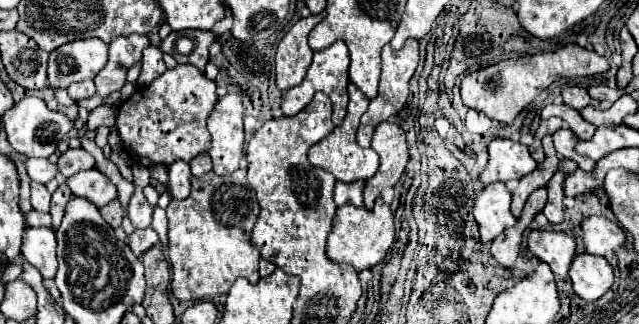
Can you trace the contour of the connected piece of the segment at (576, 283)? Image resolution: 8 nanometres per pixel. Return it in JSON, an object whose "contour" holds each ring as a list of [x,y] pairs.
{"contour":[[[589,253],[575,257],[569,277],[573,281],[573,291],[585,301],[597,301],[613,285],[613,269],[607,259]]]}

